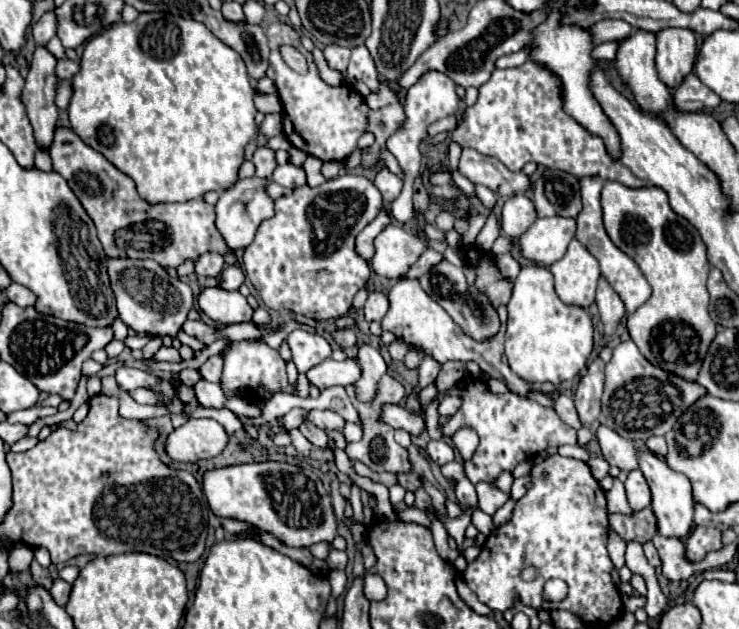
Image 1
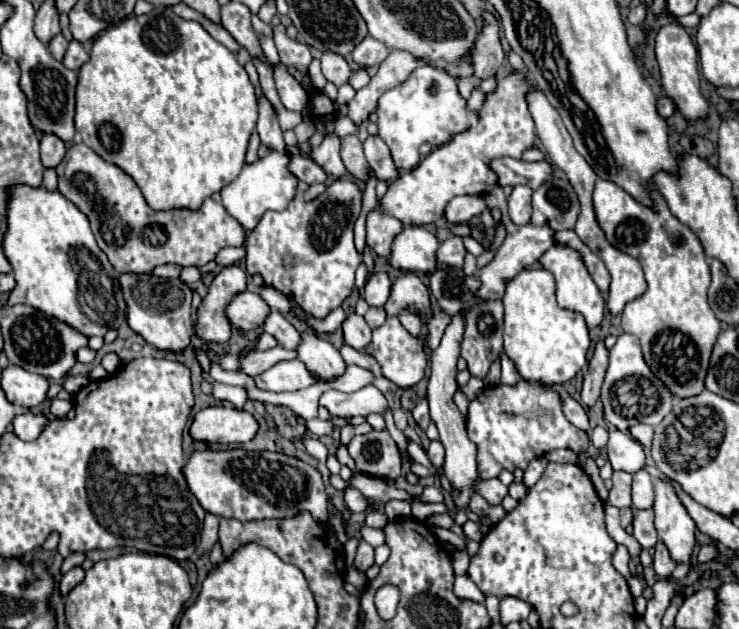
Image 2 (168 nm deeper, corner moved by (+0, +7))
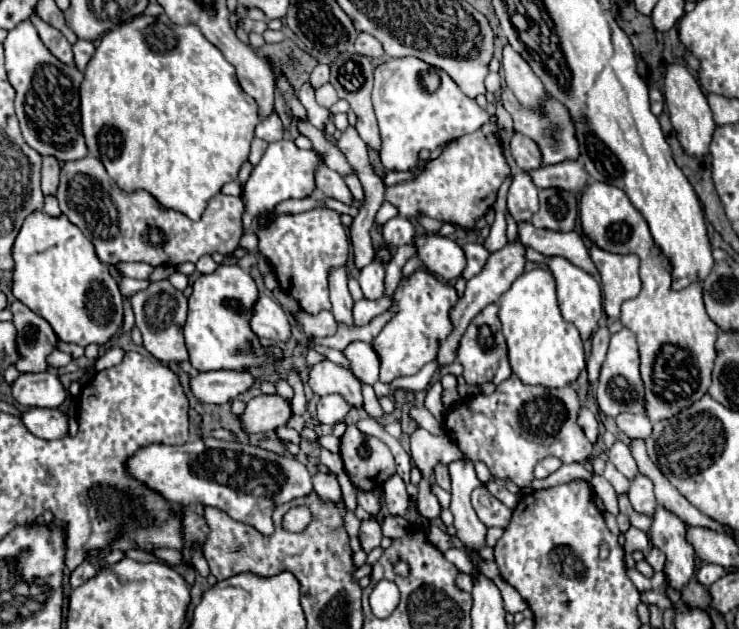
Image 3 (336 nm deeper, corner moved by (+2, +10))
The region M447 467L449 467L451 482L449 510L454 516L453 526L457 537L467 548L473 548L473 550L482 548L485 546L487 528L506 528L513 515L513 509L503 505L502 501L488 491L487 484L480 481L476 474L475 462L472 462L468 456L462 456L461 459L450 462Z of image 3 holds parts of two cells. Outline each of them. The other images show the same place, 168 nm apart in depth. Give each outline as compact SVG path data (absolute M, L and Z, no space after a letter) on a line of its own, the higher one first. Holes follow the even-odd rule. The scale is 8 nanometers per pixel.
M468 456L447 464L449 467L451 500L449 510L454 516L453 526L463 546L479 549L485 546L486 525L478 519L471 502L471 493L478 487L487 487L476 474L475 462Z
M478 487L471 493L471 502L478 519L487 528L506 528L513 515L513 509L506 507L502 501L496 499L487 487Z

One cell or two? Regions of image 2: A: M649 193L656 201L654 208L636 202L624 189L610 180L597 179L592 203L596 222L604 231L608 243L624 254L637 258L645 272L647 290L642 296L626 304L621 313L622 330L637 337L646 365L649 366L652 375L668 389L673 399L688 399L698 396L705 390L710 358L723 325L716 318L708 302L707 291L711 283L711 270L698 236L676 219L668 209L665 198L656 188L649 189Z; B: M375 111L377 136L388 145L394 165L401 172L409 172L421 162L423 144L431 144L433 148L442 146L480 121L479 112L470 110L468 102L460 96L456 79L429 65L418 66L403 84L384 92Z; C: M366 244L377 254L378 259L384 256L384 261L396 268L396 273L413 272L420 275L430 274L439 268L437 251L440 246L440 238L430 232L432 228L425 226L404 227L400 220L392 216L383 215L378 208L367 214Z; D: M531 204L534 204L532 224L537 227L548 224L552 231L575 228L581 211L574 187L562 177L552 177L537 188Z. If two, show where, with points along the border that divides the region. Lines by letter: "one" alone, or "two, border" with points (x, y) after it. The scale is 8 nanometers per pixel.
A: one
B: one
C: two, border (405, 227), (393, 240), (387, 261)
D: one

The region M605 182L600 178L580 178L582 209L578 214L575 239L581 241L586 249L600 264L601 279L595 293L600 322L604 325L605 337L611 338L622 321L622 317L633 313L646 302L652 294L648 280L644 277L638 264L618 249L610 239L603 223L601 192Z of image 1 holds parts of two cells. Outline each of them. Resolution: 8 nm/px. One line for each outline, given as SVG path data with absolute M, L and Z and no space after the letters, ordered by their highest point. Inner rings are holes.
M580 178L582 209L578 214L577 229L575 239L581 241L586 249L600 264L601 278L606 279L612 289L626 305L627 314L633 313L646 302L652 294L648 280L644 277L638 264L626 255L624 251L618 249L610 239L603 223L603 211L601 207L601 192L605 182L600 178Z
M604 278L598 282L595 303L598 307L599 320L604 325L605 337L611 338L617 331L622 317L627 315L626 305Z

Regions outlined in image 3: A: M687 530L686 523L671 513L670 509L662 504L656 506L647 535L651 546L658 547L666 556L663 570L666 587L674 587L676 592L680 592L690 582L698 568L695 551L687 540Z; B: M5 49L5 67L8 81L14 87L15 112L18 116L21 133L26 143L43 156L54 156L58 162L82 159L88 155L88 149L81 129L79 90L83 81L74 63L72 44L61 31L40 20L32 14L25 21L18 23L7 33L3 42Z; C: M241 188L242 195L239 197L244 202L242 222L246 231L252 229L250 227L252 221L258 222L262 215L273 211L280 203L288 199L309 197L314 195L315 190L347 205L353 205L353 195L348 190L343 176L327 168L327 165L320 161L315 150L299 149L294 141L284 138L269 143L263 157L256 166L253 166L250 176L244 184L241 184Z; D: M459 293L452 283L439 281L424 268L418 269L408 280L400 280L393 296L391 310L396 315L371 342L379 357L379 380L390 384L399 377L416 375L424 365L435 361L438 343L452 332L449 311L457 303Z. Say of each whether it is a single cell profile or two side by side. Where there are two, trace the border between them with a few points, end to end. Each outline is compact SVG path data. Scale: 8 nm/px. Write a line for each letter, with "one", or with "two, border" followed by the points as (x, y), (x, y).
A: one
B: two, border (28, 18), (37, 31), (41, 42), (60, 60), (72, 64)
C: two, border (321, 162), (314, 172), (314, 184), (317, 189)
D: one

